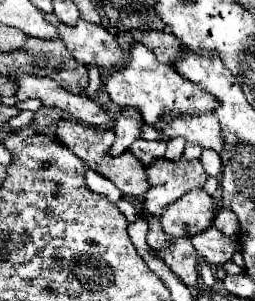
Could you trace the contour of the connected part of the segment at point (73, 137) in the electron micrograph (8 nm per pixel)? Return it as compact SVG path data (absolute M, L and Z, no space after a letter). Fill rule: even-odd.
M60 119L58 121L58 141L62 145L66 145L70 151L74 151L92 171L104 175L106 179L110 179L124 195L130 197L144 197L144 193L148 191L148 177L146 177L146 169L142 165L142 161L138 157L134 157L130 151L126 151L120 157L112 157L108 151L112 147L114 141L114 131L102 131L102 129L94 129L94 127L84 127L78 125L74 121L68 119Z

